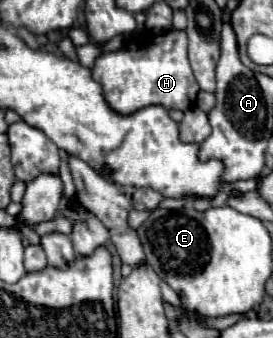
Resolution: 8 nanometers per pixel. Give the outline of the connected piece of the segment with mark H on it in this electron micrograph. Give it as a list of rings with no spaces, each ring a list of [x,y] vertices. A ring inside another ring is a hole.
[[[171,29],[161,35],[145,35],[115,53],[101,55],[93,67],[93,79],[103,87],[103,97],[115,113],[129,115],[149,105],[187,111],[195,105],[199,85],[187,59],[185,31]]]

